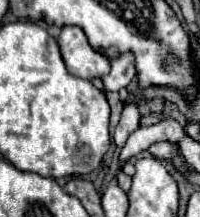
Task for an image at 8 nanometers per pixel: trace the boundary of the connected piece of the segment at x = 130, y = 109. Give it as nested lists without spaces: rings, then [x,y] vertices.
[[[125,105],[123,113],[121,113],[121,121],[119,125],[115,127],[115,133],[113,133],[113,141],[117,147],[123,147],[127,137],[139,127],[139,111],[135,105]]]

